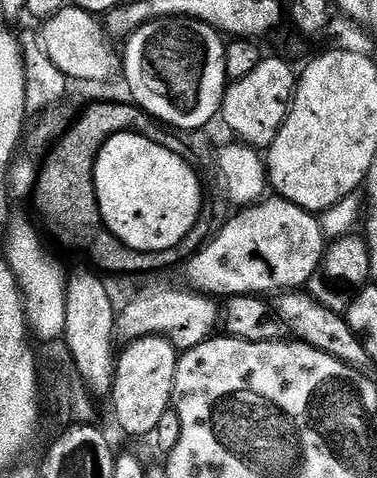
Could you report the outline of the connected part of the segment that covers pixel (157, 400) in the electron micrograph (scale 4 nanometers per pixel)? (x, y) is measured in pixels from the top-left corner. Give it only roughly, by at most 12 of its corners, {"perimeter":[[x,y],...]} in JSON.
{"perimeter":[[171,338],[131,340],[110,404],[126,434],[148,437],[173,406]]}

